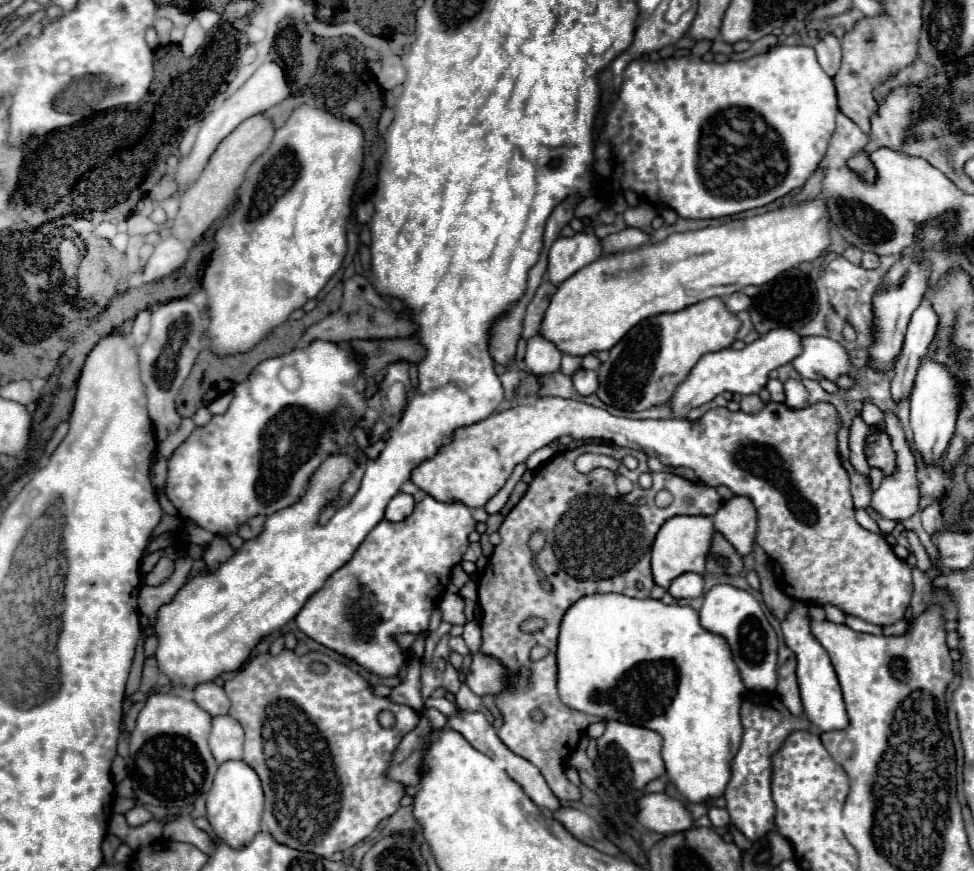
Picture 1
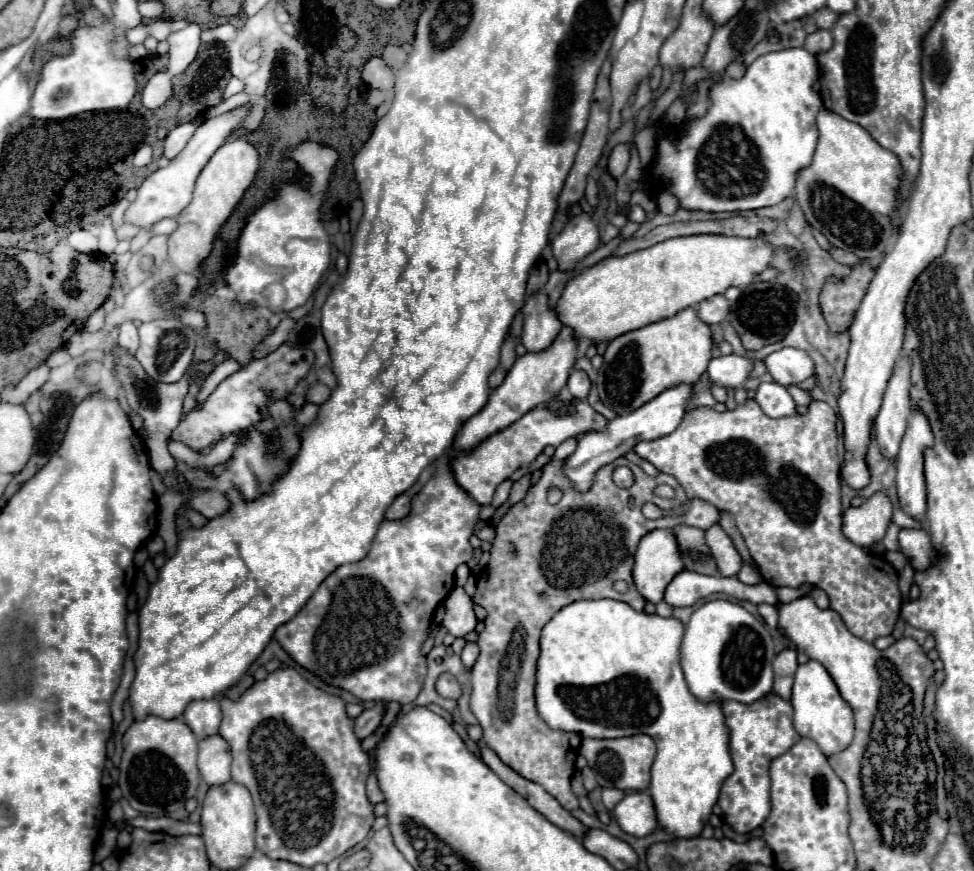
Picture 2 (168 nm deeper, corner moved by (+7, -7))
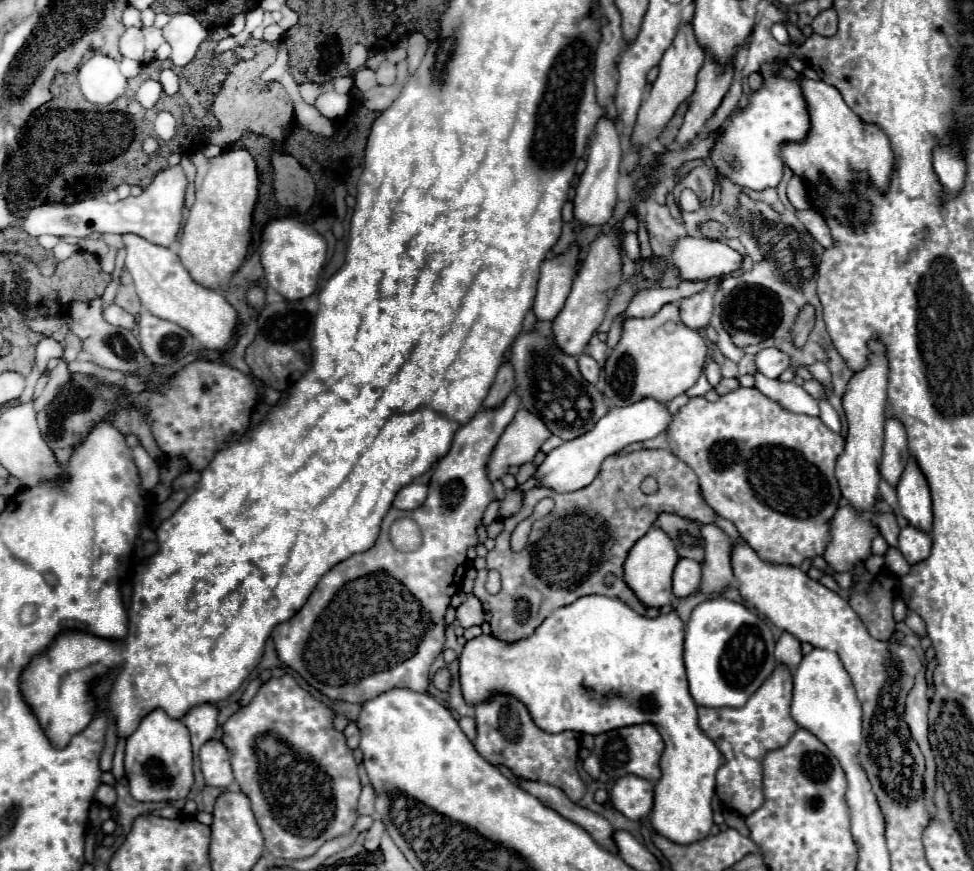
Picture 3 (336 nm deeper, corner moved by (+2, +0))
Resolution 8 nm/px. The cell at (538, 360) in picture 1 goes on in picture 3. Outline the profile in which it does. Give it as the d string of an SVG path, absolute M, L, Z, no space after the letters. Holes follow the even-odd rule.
M571 247L567 253L543 261L533 301L533 315L537 321L553 321L563 309L573 283L573 263L579 261L577 253L579 247Z

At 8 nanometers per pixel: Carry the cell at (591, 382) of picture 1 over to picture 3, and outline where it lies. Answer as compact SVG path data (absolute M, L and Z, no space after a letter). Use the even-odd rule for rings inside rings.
M589 355L579 357L579 371L585 377L585 381L589 381L589 383L597 383L597 379L601 375L601 369L599 369L597 361L593 357L589 357Z

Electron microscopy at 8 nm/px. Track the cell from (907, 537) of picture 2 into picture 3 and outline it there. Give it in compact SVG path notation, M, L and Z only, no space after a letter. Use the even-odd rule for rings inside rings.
M907 525L899 533L899 551L903 553L907 563L915 565L915 563L923 561L929 555L929 551L931 551L931 535L917 529L917 527Z

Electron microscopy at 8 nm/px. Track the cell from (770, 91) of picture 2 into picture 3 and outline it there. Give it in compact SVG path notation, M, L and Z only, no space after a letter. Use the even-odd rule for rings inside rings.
M795 53L783 61L763 63L759 69L763 85L759 89L753 89L747 97L747 103L727 119L727 125L723 125L715 145L711 147L711 155L707 159L709 165L719 177L729 177L729 181L735 185L755 191L777 187L785 169L781 155L783 145L803 143L809 135L811 119L801 89L801 79L785 79L781 75L783 65L789 65L799 77L807 67L807 63Z

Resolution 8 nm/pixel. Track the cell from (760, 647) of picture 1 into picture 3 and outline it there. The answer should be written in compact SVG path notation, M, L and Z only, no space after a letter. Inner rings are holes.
M725 597L699 603L685 629L685 667L689 691L703 707L743 707L751 693L775 671L775 639L769 625L743 603Z

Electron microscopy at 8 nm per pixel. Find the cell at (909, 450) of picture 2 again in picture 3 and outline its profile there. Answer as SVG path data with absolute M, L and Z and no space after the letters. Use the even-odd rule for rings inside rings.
M909 457L907 467L897 483L897 497L899 497L901 513L909 521L909 525L929 533L933 523L931 491L929 491L925 475L921 473L913 457Z

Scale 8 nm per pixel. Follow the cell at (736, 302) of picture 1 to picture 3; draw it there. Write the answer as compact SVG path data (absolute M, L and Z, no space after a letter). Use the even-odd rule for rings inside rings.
M719 281L711 283L701 293L695 293L695 295L691 295L679 303L681 319L687 327L703 329L709 325L711 315L713 315L713 295L719 289L719 285L721 285Z

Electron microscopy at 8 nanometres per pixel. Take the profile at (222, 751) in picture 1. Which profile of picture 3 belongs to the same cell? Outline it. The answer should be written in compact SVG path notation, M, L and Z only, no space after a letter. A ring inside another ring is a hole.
M209 739L199 751L201 771L207 785L213 787L233 787L233 771L229 763L229 751L221 739Z

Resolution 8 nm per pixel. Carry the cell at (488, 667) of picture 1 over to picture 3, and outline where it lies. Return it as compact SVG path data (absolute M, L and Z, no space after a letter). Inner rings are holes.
M447 667L439 669L435 675L433 675L433 685L439 689L439 691L449 691L451 687L451 673Z

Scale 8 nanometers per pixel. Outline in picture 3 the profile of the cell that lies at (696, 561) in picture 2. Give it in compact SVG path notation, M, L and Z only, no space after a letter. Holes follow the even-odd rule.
M661 513L657 517L655 525L661 527L673 539L679 557L687 557L687 559L703 563L705 551L703 551L701 537L699 537L701 527L697 523L687 521L679 515L673 515L673 513Z

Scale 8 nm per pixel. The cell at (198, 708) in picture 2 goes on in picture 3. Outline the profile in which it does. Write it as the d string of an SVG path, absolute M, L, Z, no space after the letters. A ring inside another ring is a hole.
M201 703L195 705L185 717L183 723L187 725L189 733L191 733L191 743L193 743L193 751L199 751L199 747L213 739L215 731L217 731L217 717L219 717L219 709L211 703Z

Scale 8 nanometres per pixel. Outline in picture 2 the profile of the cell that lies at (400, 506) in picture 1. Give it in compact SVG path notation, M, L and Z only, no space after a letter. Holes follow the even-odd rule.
M400 494L400 496L392 502L392 506L386 510L386 518L388 518L388 520L400 520L400 518L404 518L408 512L410 512L410 496L408 496L408 494Z

